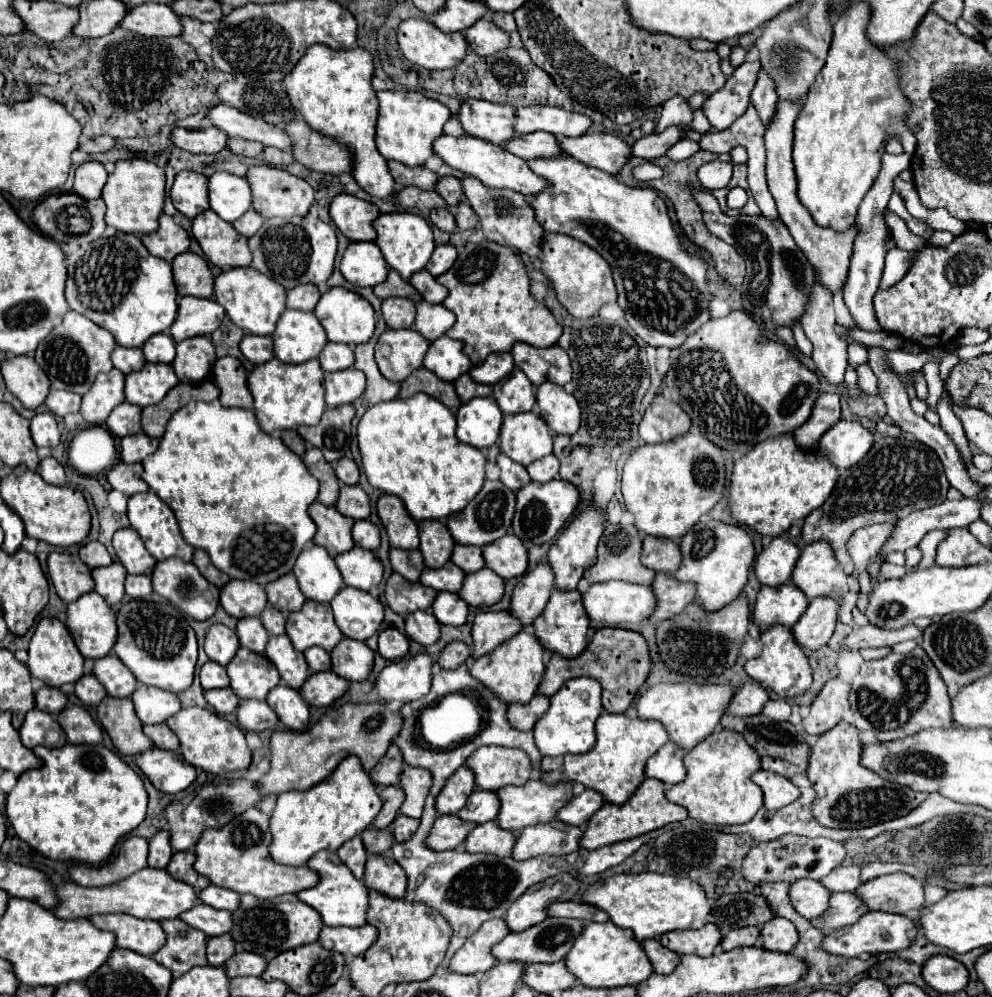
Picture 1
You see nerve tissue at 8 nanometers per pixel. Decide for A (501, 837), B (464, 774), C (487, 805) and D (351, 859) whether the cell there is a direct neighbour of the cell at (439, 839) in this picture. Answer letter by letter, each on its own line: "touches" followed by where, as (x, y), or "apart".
A: touches (469, 833)
B: touches (448, 814)
C: touches (465, 820)
D: apart

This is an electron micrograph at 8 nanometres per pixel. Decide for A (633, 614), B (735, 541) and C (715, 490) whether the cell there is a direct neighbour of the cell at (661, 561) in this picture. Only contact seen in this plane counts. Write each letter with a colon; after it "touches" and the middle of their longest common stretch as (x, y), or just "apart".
A: apart
B: touches (680, 555)
C: touches (660, 537)

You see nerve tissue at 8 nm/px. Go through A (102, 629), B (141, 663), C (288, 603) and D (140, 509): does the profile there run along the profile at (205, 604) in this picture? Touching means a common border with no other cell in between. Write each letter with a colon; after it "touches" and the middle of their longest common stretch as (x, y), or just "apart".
A: apart
B: touches (175, 607)
C: apart
D: touches (175, 556)

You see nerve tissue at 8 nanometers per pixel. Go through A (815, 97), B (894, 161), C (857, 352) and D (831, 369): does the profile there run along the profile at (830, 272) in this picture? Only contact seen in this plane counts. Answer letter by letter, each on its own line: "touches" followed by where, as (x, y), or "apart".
A: touches (796, 182)
B: touches (851, 255)
C: apart
D: touches (824, 286)

